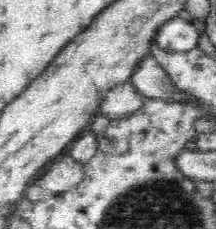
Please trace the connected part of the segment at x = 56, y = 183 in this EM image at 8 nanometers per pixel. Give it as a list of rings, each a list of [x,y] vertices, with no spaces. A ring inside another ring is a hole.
[[[62,156],[55,163],[48,166],[38,180],[35,181],[40,188],[61,194],[74,189],[83,179],[83,163],[78,163],[70,156]]]

